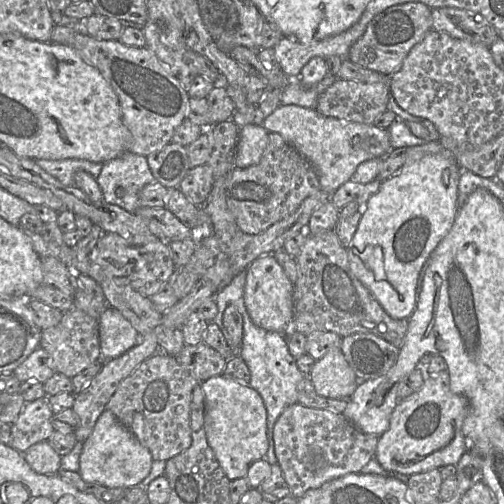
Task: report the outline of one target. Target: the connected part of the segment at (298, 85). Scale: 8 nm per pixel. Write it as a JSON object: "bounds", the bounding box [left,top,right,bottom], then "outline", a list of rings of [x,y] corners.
{"bounds":[280,75,337,110],"outline":[[[326,75],[319,83],[311,87],[305,87],[300,81],[300,77],[291,78],[282,90],[280,104],[298,105],[316,110],[318,97],[336,80],[337,76]]]}

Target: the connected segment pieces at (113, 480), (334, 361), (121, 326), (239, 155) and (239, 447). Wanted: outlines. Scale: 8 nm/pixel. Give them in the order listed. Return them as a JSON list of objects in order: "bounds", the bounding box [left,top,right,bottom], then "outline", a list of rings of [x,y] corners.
[{"bounds":[78,409,153,488],"outline":[[[105,409],[96,421],[92,433],[83,443],[78,473],[89,483],[108,488],[131,488],[139,486],[149,475],[153,461],[150,451],[110,410]]]},{"bounds":[309,348,360,399],"outline":[[[334,348],[316,360],[309,375],[317,394],[332,399],[349,399],[360,381],[341,348]]]},{"bounds":[98,307,139,361],"outline":[[[108,307],[98,321],[100,351],[104,361],[122,356],[138,343],[139,333],[117,309]]]},{"bounds":[235,124,269,168],"outline":[[[247,124],[239,129],[235,166],[246,168],[257,164],[268,144],[269,132],[263,125]]]},{"bounds":[201,375,268,481],"outline":[[[223,375],[209,378],[201,383],[205,395],[204,428],[209,446],[230,481],[245,478],[254,462],[265,459],[268,451],[267,411],[261,395],[250,385],[241,384]]]}]

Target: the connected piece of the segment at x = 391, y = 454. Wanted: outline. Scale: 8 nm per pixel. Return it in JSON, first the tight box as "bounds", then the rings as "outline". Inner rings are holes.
{"bounds":[374,370,469,475],"outline":[[[447,370],[427,376],[420,389],[396,405],[388,429],[378,439],[374,458],[385,470],[405,475],[456,465],[466,452],[462,426],[469,409],[468,399],[450,390]]]}

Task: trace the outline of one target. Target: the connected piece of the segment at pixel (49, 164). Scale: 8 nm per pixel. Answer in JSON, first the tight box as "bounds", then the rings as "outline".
{"bounds":[34,158,104,186],"outline":[[[75,158],[34,160],[44,171],[57,178],[65,186],[74,186],[74,175],[78,171],[85,171],[97,179],[104,164]]]}

